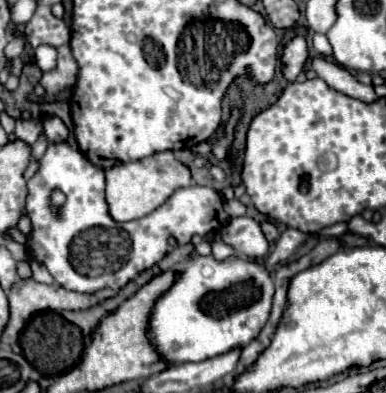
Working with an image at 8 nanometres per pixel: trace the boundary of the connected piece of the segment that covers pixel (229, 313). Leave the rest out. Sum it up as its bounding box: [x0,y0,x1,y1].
[149,253,273,365]

